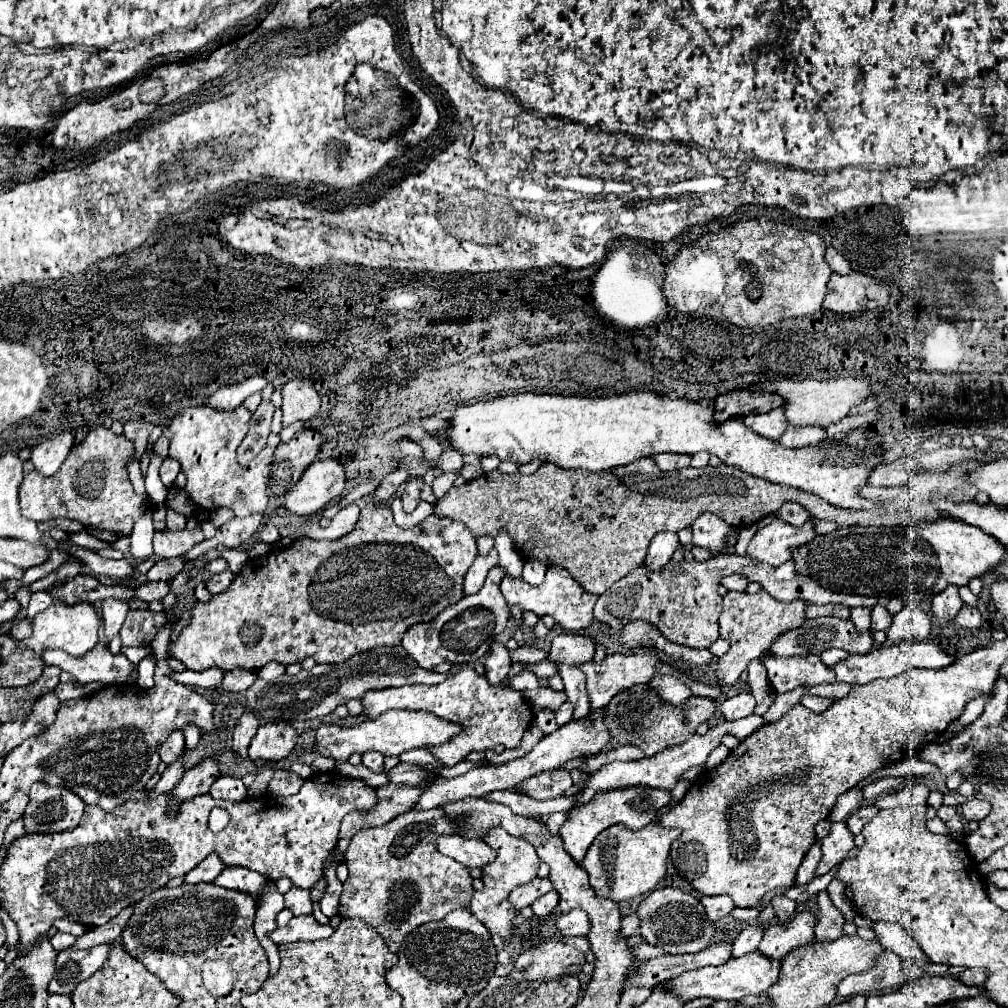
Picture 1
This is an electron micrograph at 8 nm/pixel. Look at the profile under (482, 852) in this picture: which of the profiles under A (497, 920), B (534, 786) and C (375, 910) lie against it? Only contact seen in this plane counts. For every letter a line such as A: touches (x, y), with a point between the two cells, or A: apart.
A: touches (491, 848)
B: apart
C: touches (448, 855)

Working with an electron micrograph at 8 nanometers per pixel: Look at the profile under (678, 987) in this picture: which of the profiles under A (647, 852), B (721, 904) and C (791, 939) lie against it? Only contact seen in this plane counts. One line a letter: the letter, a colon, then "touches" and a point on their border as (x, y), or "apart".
A: apart
B: apart
C: touches (767, 956)

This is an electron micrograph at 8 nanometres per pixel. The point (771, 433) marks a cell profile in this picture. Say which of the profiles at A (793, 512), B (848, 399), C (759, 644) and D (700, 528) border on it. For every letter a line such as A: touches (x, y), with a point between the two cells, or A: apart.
A: apart
B: touches (784, 415)
C: apart
D: apart

